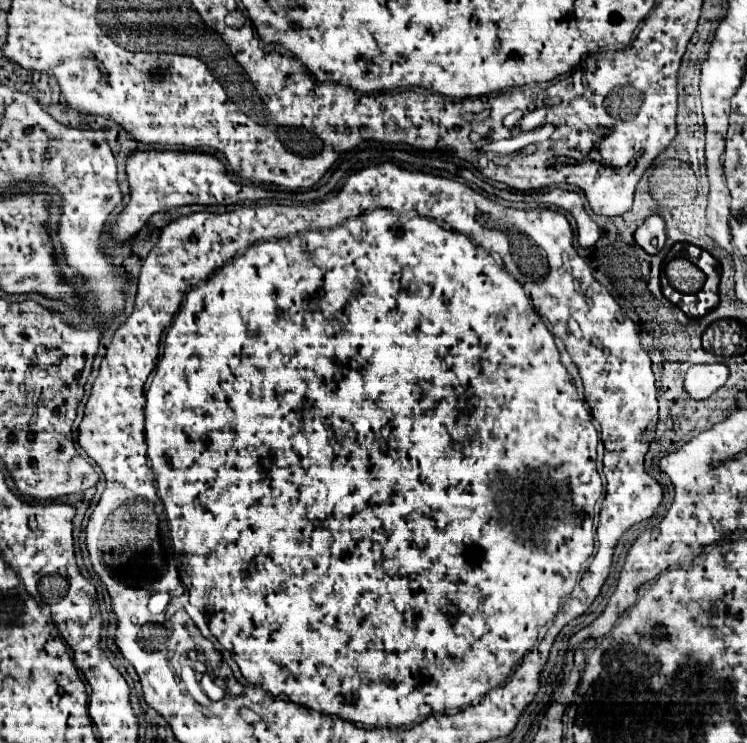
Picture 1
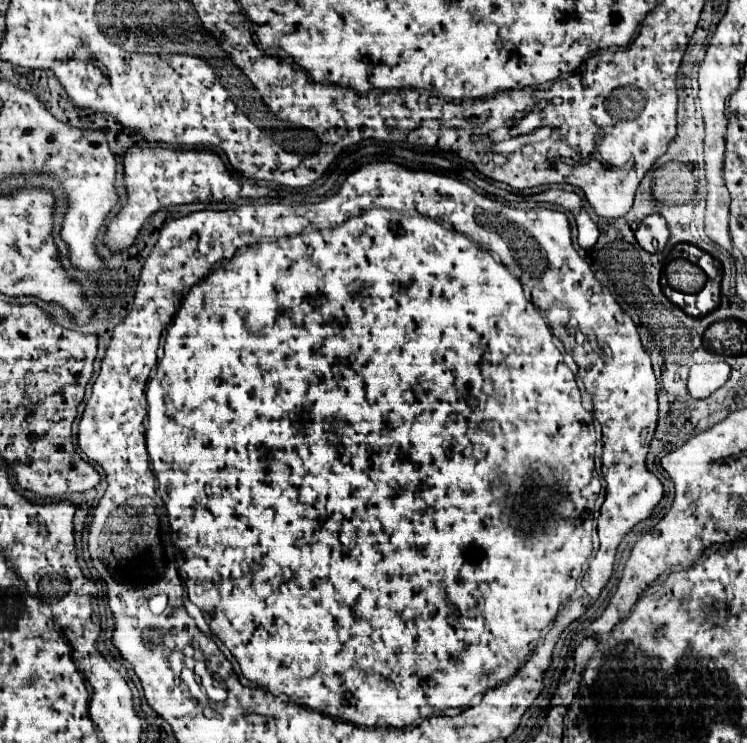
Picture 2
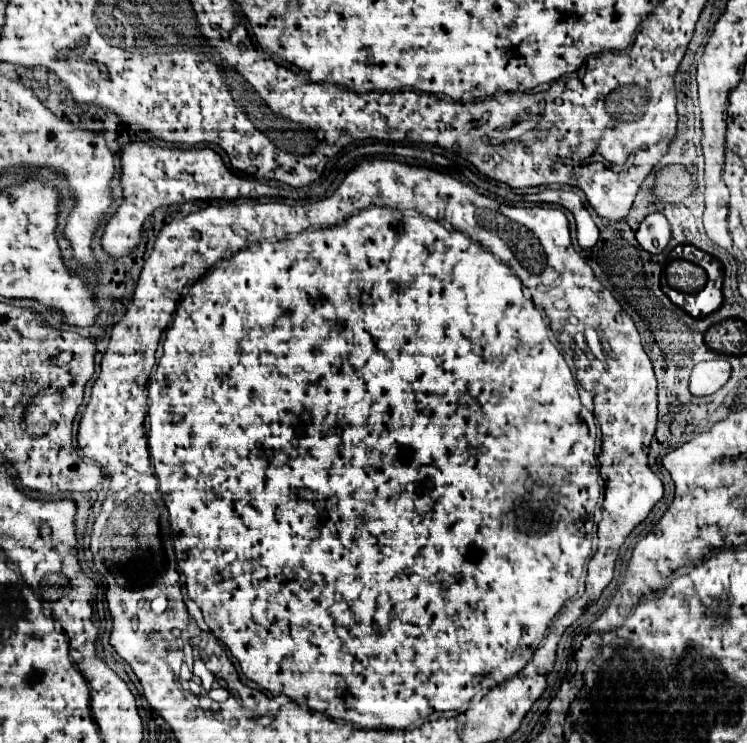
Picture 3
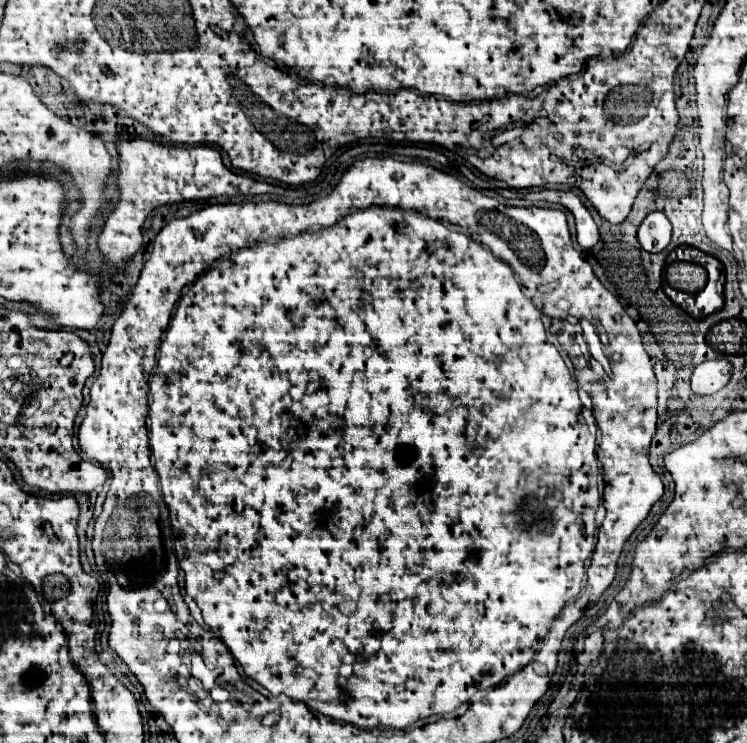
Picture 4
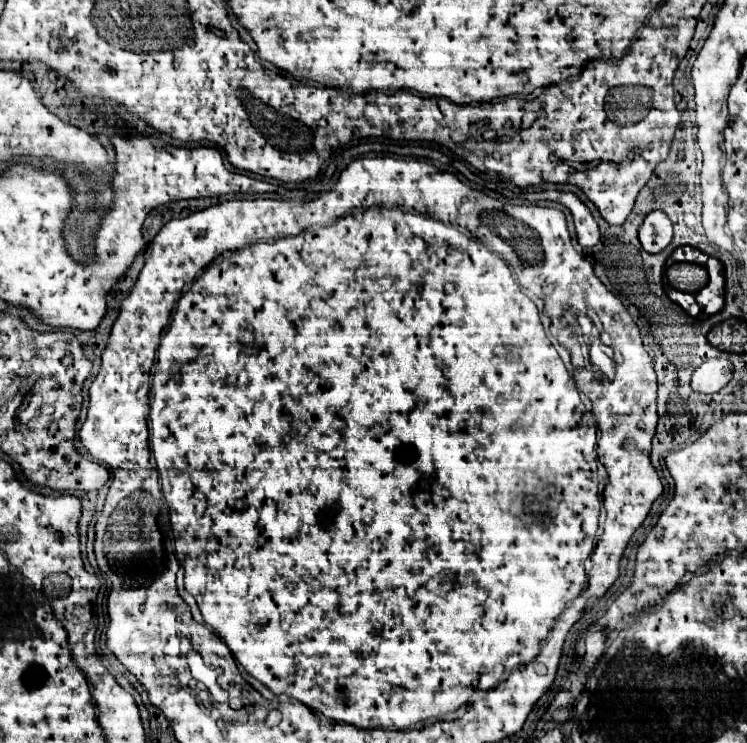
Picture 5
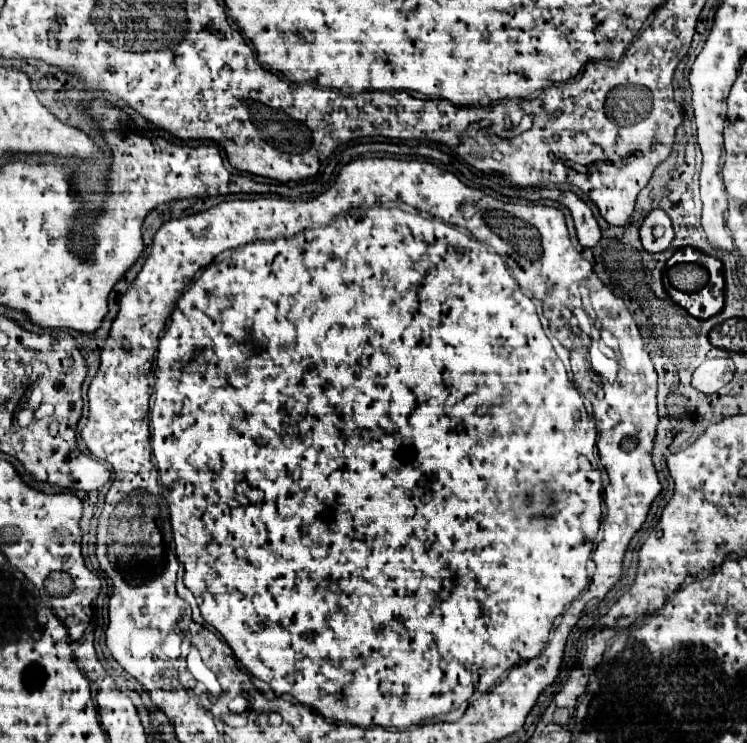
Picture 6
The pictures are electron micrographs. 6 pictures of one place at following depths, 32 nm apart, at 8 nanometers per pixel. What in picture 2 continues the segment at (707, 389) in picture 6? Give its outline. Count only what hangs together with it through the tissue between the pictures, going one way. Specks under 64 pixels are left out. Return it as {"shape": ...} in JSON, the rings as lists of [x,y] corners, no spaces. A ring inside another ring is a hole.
{"shape":[[[726,362],[694,364],[688,374],[688,392],[692,398],[708,398],[716,392],[730,376],[730,366]]]}

